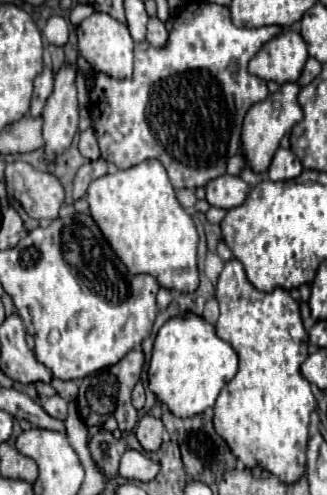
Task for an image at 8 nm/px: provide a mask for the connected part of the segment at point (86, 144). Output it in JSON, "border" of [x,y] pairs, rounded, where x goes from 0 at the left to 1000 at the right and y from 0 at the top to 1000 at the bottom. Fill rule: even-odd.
{"border":[[[284,261],[248,265],[248,281],[242,281],[242,305],[248,305],[248,313],[254,313],[254,317],[266,317],[266,321],[278,321],[278,325],[309,321],[309,305],[303,305],[297,277],[291,277],[291,265],[284,265]]]}

